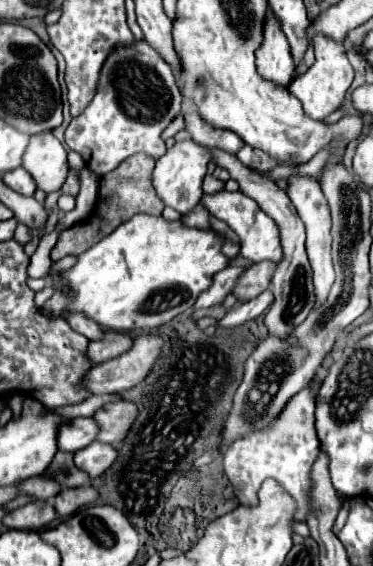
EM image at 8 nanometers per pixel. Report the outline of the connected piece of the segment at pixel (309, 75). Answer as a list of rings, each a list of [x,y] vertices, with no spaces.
[[[316,33],[314,35],[314,51],[316,51],[316,61],[314,65],[304,73],[304,75],[298,75],[292,83],[290,83],[290,93],[296,95],[304,107],[304,111],[308,113],[308,117],[312,119],[324,119],[326,115],[330,115],[336,107],[342,105],[344,101],[344,95],[346,91],[350,89],[352,85],[352,79],[354,79],[354,69],[346,57],[346,49],[344,49],[344,43],[342,41],[336,41],[328,35],[322,35],[322,33]]]

